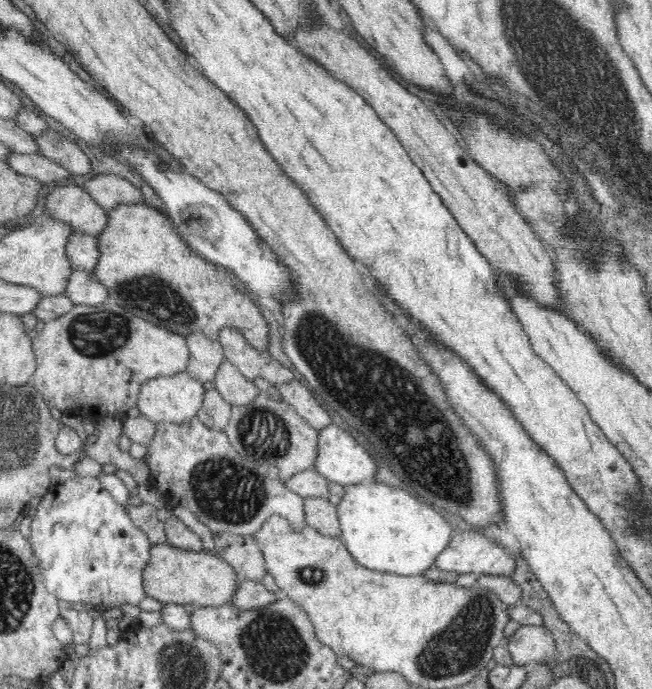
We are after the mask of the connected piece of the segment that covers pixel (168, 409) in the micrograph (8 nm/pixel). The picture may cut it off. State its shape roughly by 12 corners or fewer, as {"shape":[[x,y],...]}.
{"shape":[[185,371],[142,384],[137,407],[154,423],[197,416],[203,383]]}

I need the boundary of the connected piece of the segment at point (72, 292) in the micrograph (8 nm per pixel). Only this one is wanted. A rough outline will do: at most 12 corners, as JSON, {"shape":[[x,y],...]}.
{"shape":[[70,273],[64,294],[74,305],[110,301],[93,273]]}

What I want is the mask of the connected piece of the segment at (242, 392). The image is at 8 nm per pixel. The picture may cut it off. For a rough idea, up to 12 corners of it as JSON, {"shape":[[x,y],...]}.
{"shape":[[228,360],[213,382],[222,398],[247,405],[261,392]]}

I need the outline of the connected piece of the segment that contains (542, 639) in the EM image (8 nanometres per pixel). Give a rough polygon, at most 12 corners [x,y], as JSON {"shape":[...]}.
{"shape":[[520,625],[504,647],[513,664],[546,662],[556,652],[544,625]]}

